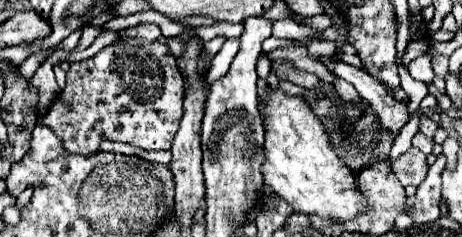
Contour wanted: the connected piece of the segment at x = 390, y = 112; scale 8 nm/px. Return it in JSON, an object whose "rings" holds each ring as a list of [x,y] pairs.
{"rings":[[[326,57],[326,59],[322,59],[322,63],[328,65],[334,75],[342,77],[344,81],[348,81],[356,87],[360,97],[366,99],[370,103],[372,111],[376,113],[382,131],[398,137],[400,129],[410,119],[408,107],[404,103],[400,103],[392,95],[388,95],[384,85],[380,81],[376,81],[372,75],[368,75],[364,69],[352,67],[352,65],[348,65],[336,57]]]}

